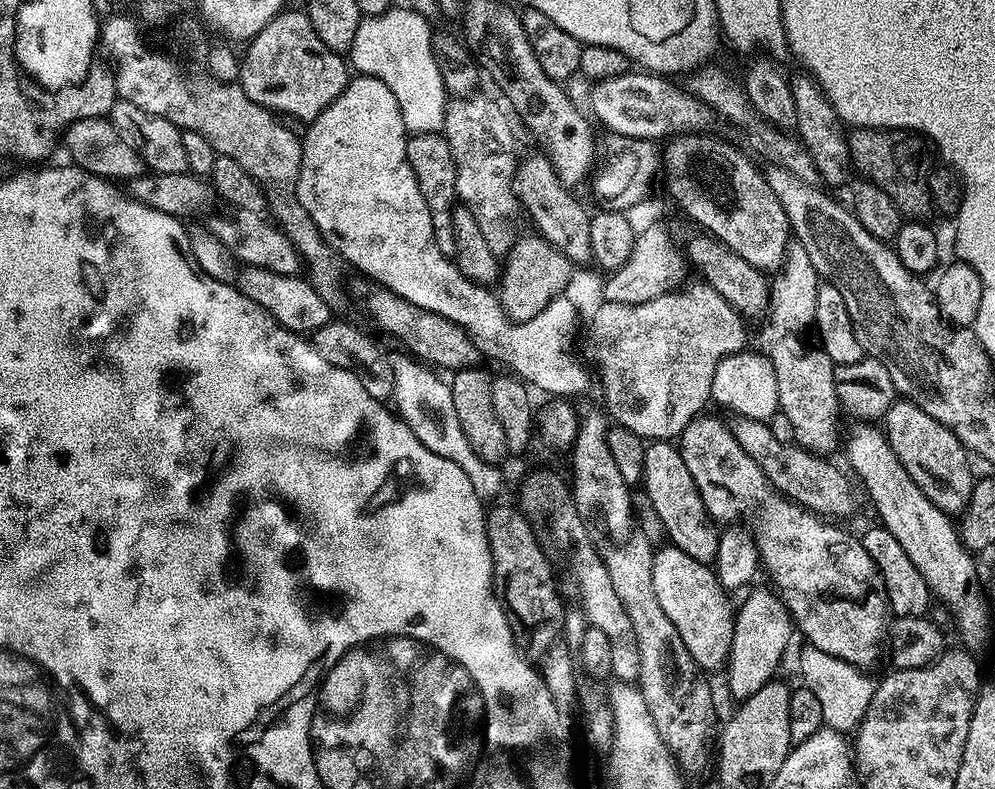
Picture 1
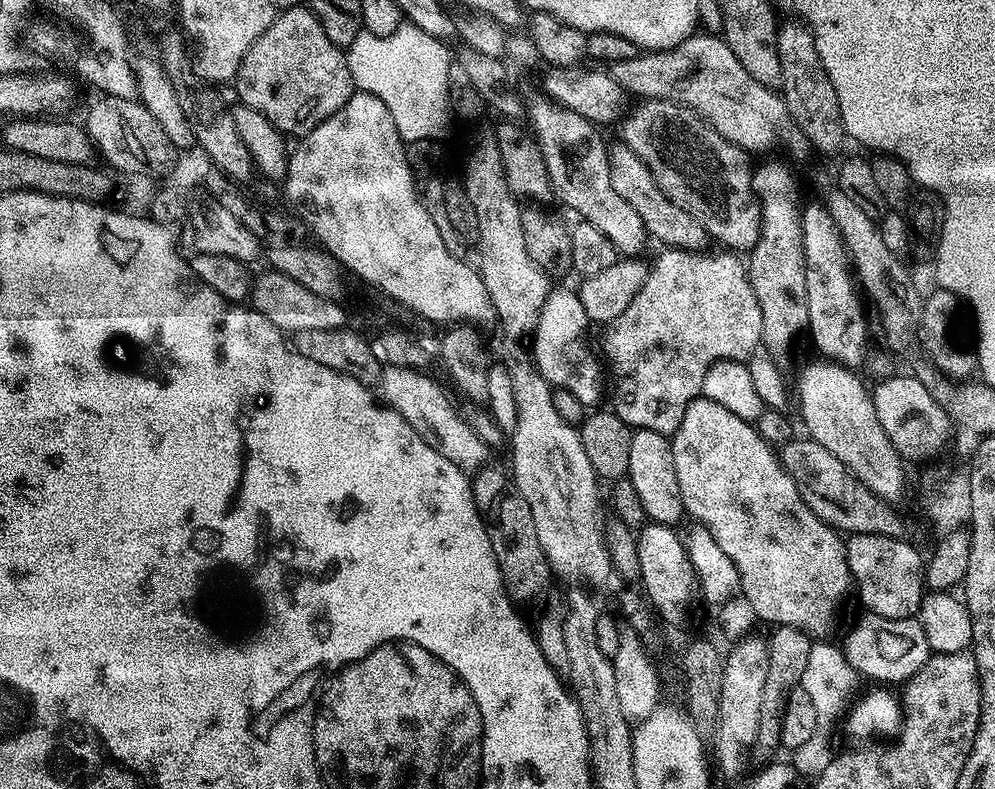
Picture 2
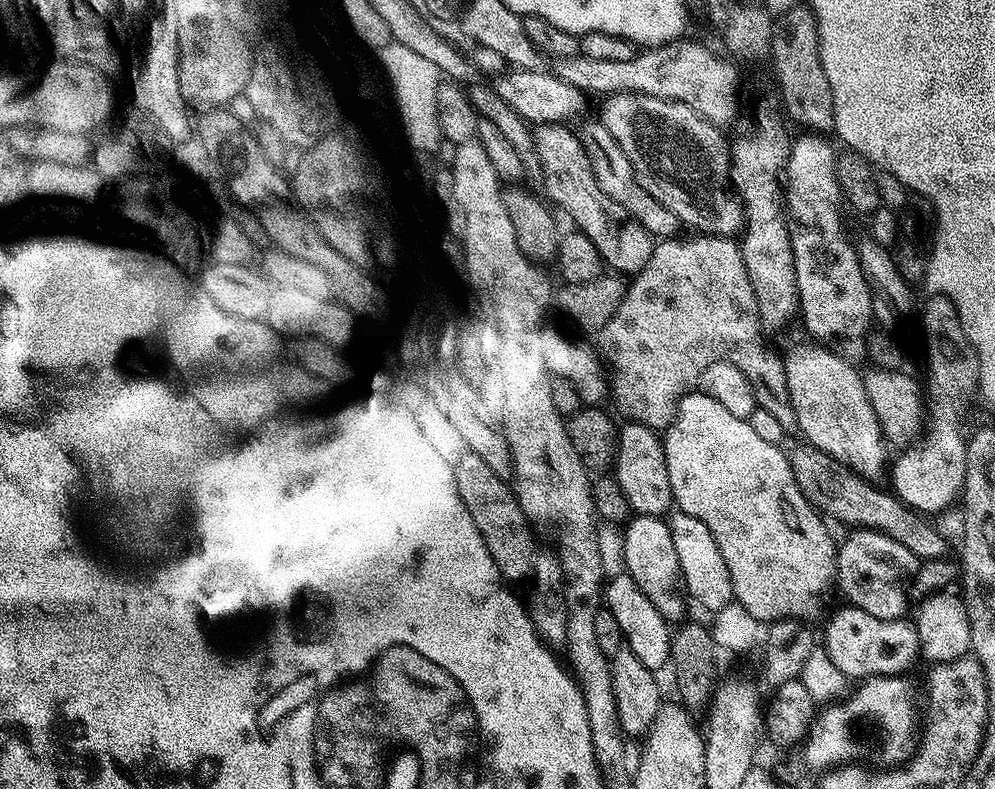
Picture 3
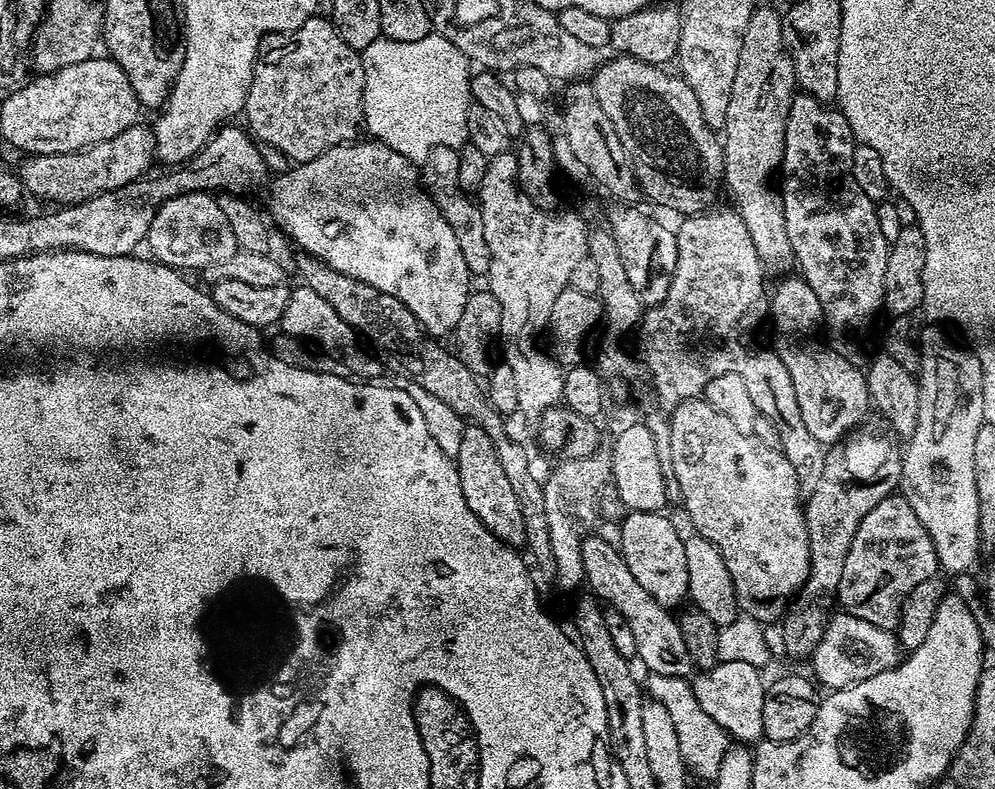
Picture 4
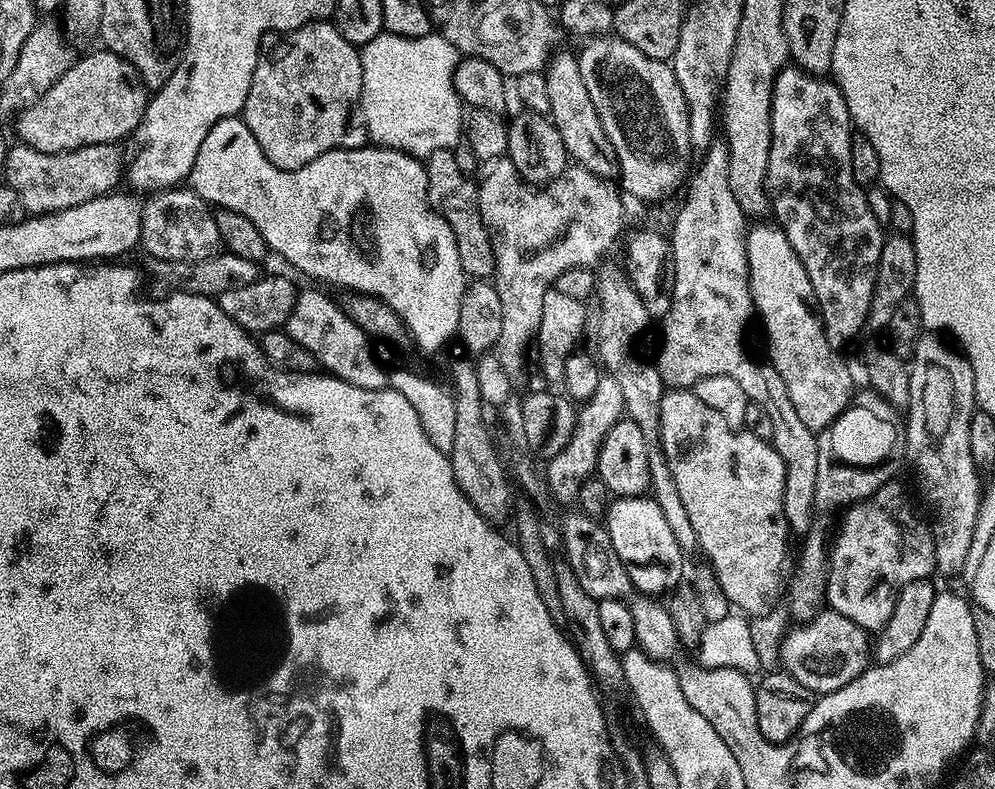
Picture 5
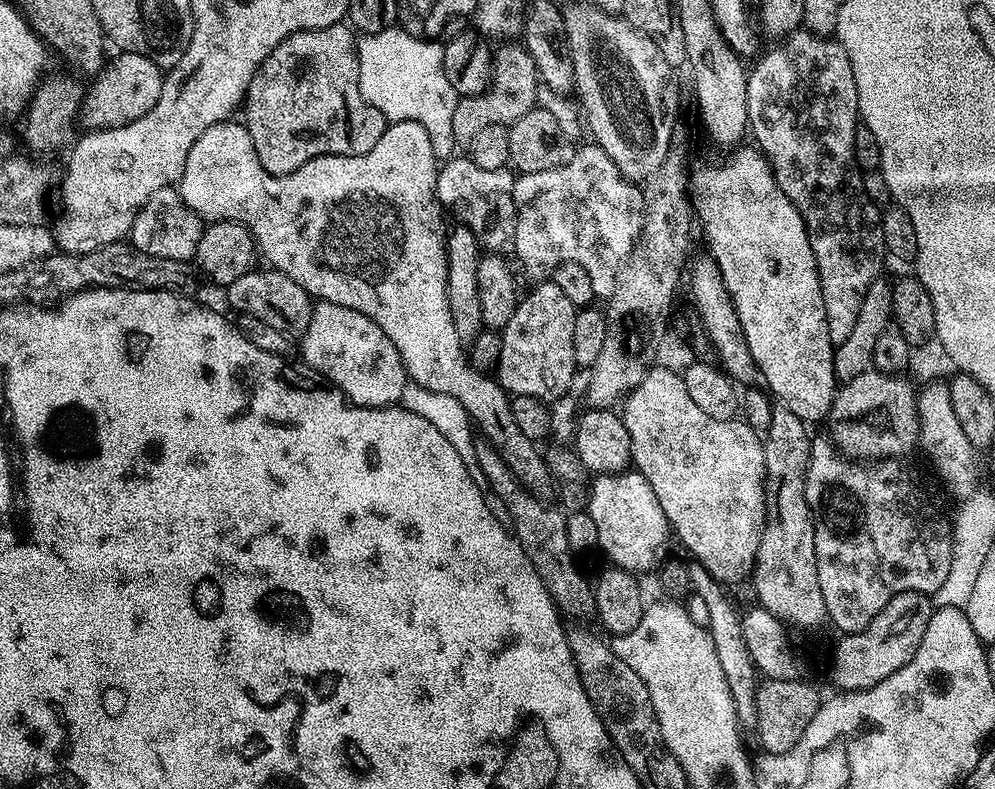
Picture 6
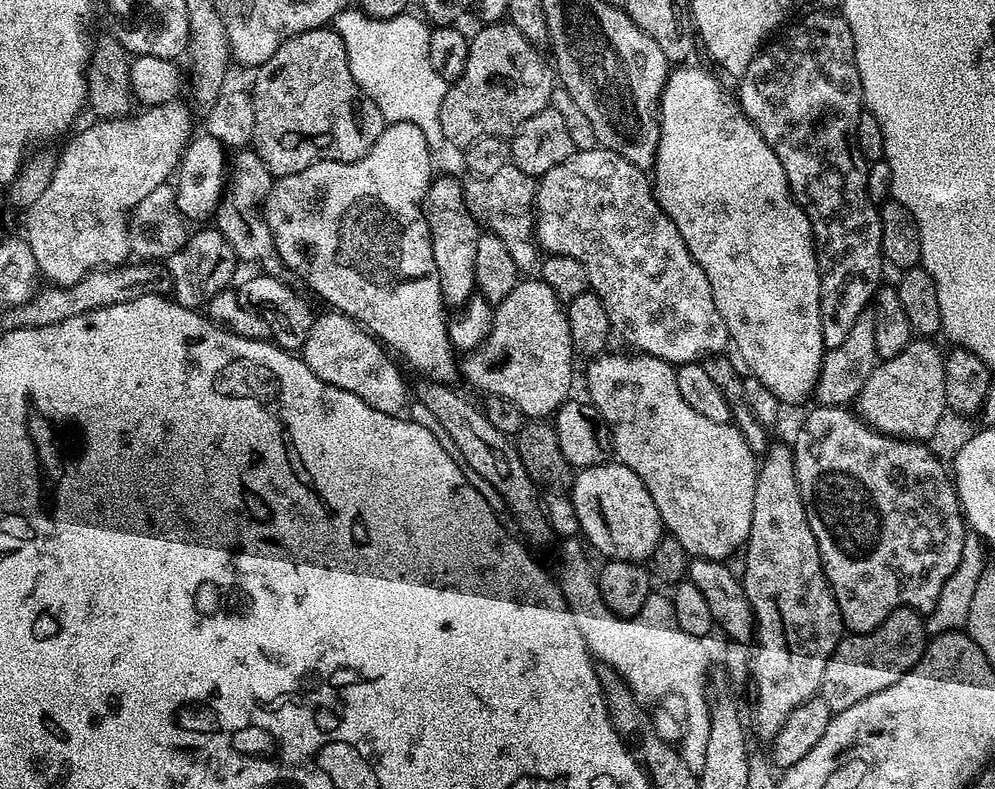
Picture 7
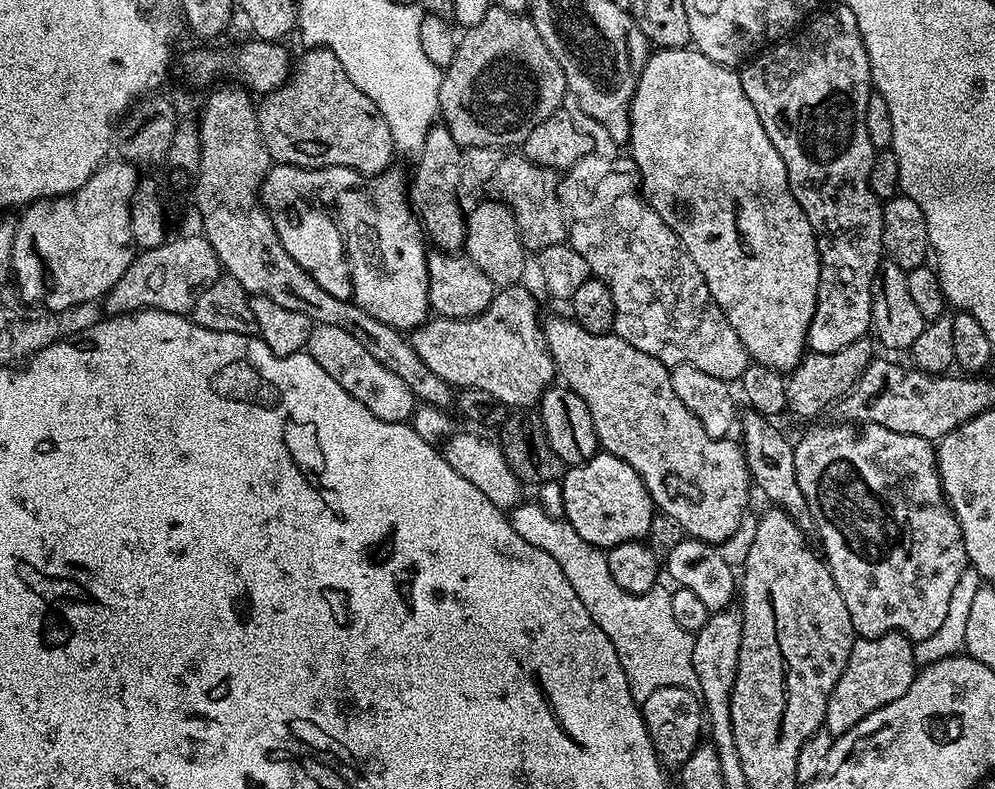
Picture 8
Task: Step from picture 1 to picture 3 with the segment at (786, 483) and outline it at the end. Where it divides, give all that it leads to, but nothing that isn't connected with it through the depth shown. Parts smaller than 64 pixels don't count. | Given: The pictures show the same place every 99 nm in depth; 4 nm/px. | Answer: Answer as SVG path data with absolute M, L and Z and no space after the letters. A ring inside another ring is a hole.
M800 442L793 452L787 453L787 458L792 463L792 473L802 494L812 503L813 508L824 510L828 506L829 514L837 516L844 524L871 528L874 532L881 532L902 542L902 546L906 546L906 550L910 550L917 561L939 560L945 555L948 540L928 521L931 519L925 518L916 509L909 508L891 491L883 492L876 488L880 486L875 483L865 483L863 479L854 478L853 473L841 466L835 458L827 456L807 442Z

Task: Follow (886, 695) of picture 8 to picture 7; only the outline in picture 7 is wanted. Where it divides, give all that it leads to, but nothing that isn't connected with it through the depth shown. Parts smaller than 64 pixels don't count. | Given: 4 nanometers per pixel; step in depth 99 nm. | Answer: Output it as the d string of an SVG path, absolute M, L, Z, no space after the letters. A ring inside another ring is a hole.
M910 607L895 608L872 632L863 634L848 634L841 639L834 654L826 662L826 670L822 674L819 699L830 706L833 714L854 706L854 702L862 702L862 698L870 698L870 694L878 694L878 690L886 690L886 686L894 686L902 674L906 674L920 661L926 647L926 633L924 631L925 617L916 609Z

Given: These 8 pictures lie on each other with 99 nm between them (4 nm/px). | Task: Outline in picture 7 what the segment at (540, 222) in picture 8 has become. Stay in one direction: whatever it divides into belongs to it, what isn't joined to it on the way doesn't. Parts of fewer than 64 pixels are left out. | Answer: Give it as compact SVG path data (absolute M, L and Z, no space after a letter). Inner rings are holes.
M510 162L495 174L469 175L467 179L463 181L464 201L477 224L491 235L502 238L506 250L510 250L510 258L514 258L514 266L521 274L535 273L542 260L537 241L534 239L537 181L533 177L524 176L522 170L518 170Z

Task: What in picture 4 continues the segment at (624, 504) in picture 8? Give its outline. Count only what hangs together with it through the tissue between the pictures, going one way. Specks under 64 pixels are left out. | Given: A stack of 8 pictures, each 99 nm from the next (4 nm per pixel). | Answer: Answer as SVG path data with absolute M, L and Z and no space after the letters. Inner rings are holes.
M629 511L623 519L619 521L620 540L618 547L620 555L624 557L626 566L630 566L630 574L638 578L638 586L646 590L646 594L653 596L663 608L676 610L680 603L687 601L687 570L686 570L686 550L682 536L676 533L676 528L660 512L633 512Z

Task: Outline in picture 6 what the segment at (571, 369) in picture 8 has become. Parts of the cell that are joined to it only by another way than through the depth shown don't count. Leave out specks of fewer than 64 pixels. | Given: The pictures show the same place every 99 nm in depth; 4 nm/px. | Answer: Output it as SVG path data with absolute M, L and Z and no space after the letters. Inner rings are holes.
M649 367L648 373L641 379L641 384L623 397L624 412L622 419L626 426L626 434L630 434L630 450L632 451L631 463L635 471L641 472L650 482L662 510L666 514L671 531L680 538L681 542L693 552L695 559L706 566L706 570L721 585L740 584L744 579L749 579L753 571L758 546L764 530L764 522L768 519L768 503L764 500L764 474L766 465L764 463L764 442L761 433L752 429L749 424L744 423L743 419L719 420L710 418L710 414L705 414L696 403L690 399L690 393L686 390L686 382L683 375L671 373L657 367Z

